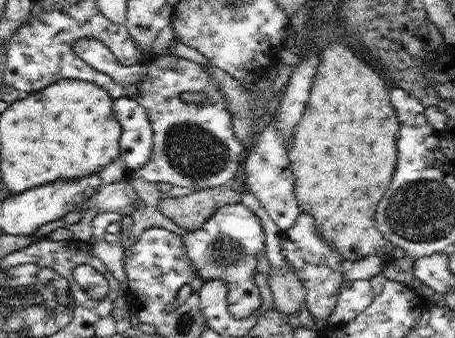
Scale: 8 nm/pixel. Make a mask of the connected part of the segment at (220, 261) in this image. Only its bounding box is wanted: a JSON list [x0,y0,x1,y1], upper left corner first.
[181,202,265,320]

